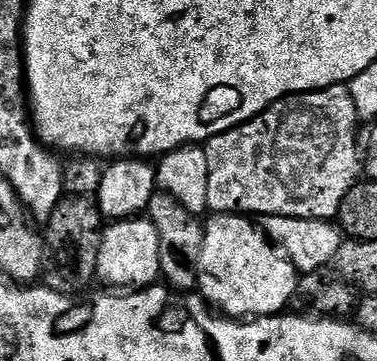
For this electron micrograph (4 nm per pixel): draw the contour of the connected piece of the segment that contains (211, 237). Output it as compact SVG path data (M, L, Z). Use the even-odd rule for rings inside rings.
M215 213L210 218L211 220L208 218L205 223L207 240L201 249L198 294L202 295L216 312L236 321L267 319L270 315L286 312L289 304L294 300L295 290L301 278L287 256L267 238L262 226L255 224L254 227L251 224L254 222L246 215Z

